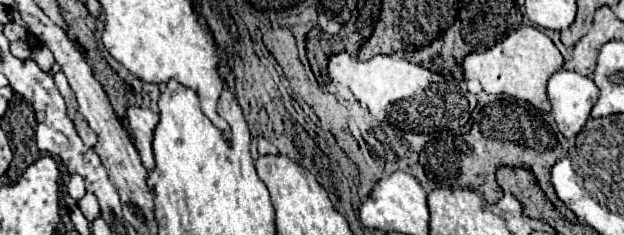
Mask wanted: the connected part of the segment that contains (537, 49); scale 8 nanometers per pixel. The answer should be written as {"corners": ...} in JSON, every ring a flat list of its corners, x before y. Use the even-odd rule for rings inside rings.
{"corners":[[520,27,510,33,502,43,486,49,484,53,470,53,462,61,464,79,478,79,486,93,512,95,522,101,532,103,536,109,550,111,550,101,546,95,546,81,552,73,562,67,564,59,550,37,546,37,536,27]]}

